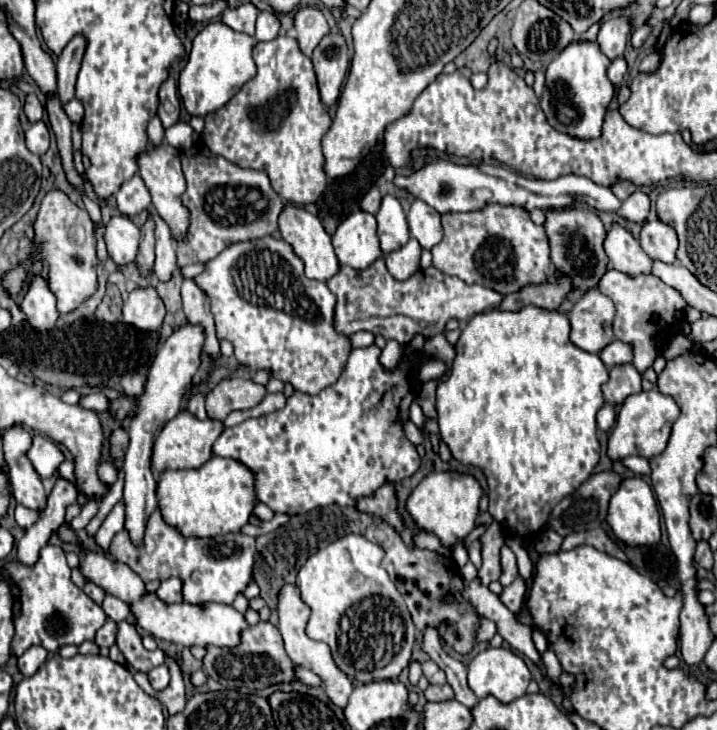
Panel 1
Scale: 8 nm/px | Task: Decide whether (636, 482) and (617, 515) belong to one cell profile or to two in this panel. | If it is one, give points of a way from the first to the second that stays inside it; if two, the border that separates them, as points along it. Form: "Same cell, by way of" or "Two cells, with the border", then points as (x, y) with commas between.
Same cell, by way of (633, 494), (614, 506)

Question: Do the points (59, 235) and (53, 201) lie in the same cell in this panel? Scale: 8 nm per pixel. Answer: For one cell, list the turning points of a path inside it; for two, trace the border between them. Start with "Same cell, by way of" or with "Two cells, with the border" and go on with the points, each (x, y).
Same cell, by way of (57, 218)

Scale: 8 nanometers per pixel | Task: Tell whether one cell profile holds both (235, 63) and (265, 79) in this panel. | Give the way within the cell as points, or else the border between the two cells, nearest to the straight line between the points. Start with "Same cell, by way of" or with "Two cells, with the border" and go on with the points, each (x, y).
Two cells, with the border (204, 118), (232, 100), (242, 89), (242, 86), (256, 76), (257, 66), (253, 59), (253, 49), (256, 42)

